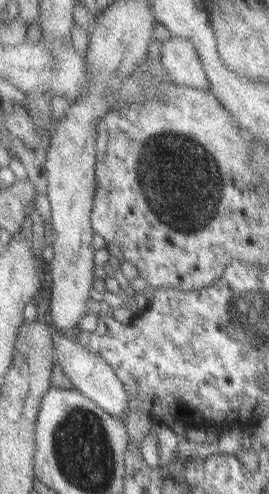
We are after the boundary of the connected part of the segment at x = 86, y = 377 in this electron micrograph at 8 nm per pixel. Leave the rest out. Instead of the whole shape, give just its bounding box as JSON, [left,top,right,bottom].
[55,334,128,418]

